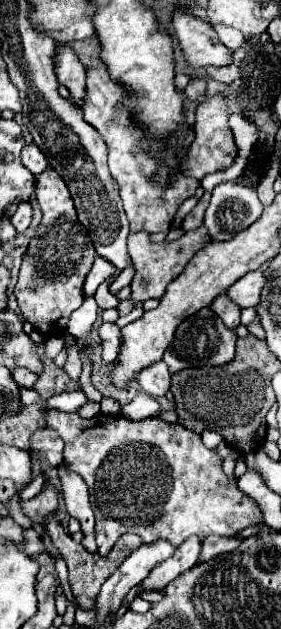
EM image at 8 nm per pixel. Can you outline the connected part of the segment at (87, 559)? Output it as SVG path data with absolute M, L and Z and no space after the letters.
M52 513L48 515L48 521L46 521L46 535L50 535L52 545L58 549L58 555L66 561L66 565L68 565L68 581L70 581L72 595L74 595L78 607L84 609L84 611L88 611L88 609L94 607L94 601L96 601L96 595L98 595L102 583L124 563L124 559L126 559L132 551L136 551L136 549L142 545L142 539L140 539L138 535L126 533L126 535L122 535L122 537L116 541L116 545L112 547L112 551L110 551L106 557L102 557L102 555L98 555L98 553L90 553L90 551L86 551L82 545L78 545L78 543L62 529L62 525L54 519Z

